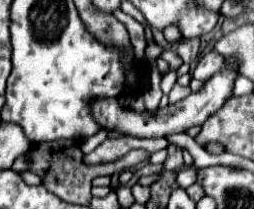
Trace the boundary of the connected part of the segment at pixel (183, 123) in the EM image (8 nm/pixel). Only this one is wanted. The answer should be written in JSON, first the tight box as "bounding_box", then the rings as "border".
{"bounding_box":[90,57,238,137],"border":[[[228,57],[228,65],[232,65],[232,69],[224,69],[224,73],[216,73],[216,77],[212,77],[212,81],[206,81],[204,83],[204,89],[198,91],[198,93],[190,93],[186,99],[174,103],[174,105],[166,105],[164,109],[156,109],[156,111],[134,111],[134,109],[128,109],[128,107],[122,107],[118,103],[118,99],[94,99],[90,103],[90,111],[96,119],[96,123],[108,131],[118,131],[118,133],[124,133],[124,135],[132,135],[132,137],[168,137],[168,135],[174,135],[174,133],[186,133],[190,127],[194,125],[202,125],[208,115],[212,115],[216,109],[220,109],[224,105],[224,101],[230,97],[230,91],[232,91],[232,81],[236,79],[238,75],[238,67],[236,67],[236,61]]]}

